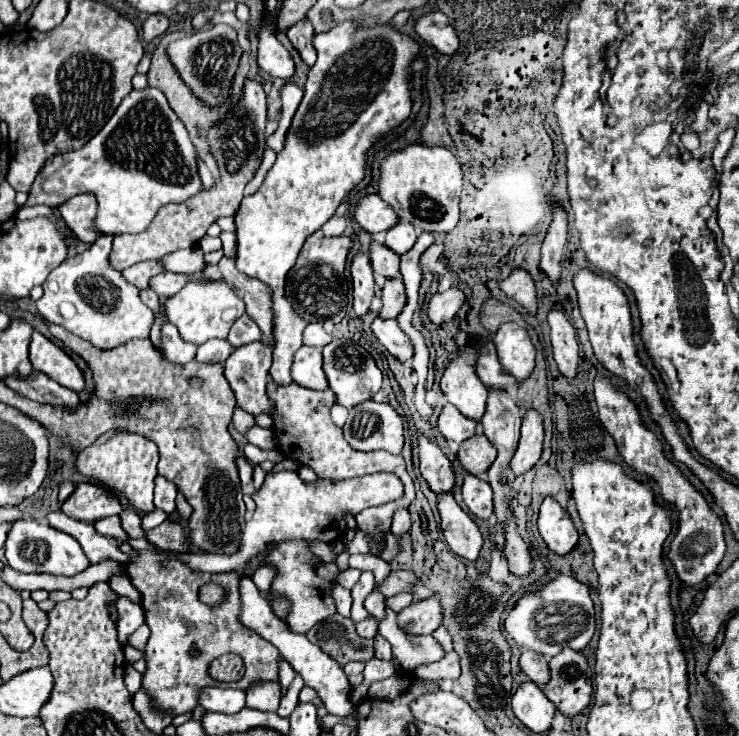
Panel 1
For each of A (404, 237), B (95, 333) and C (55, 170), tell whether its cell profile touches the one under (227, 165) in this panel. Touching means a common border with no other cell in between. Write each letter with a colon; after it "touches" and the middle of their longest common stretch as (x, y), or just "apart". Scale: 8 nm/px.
A: apart
B: touches (109, 257)
C: touches (157, 214)

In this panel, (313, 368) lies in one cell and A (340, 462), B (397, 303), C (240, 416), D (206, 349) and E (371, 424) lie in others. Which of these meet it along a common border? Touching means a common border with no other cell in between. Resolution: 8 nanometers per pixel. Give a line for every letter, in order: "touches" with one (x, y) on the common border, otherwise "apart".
A: touches (309, 388)
B: apart
C: apart
D: apart
E: apart

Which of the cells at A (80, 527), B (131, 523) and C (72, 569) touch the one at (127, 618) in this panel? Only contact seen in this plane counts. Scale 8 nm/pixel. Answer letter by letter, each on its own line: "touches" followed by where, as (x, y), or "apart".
A: apart
B: touches (143, 611)
C: apart

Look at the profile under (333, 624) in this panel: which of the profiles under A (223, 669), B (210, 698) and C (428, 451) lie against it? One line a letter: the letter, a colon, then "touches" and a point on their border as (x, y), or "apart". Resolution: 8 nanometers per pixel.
A: apart
B: apart
C: apart

